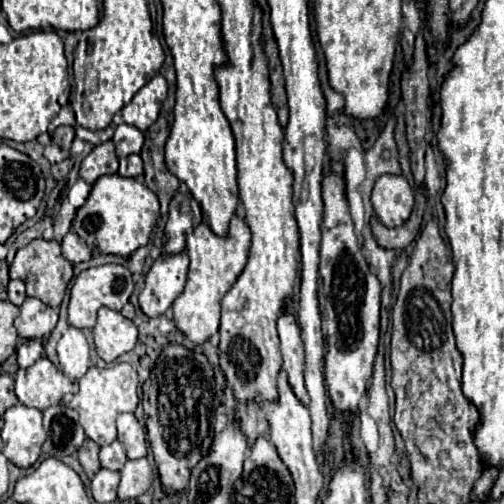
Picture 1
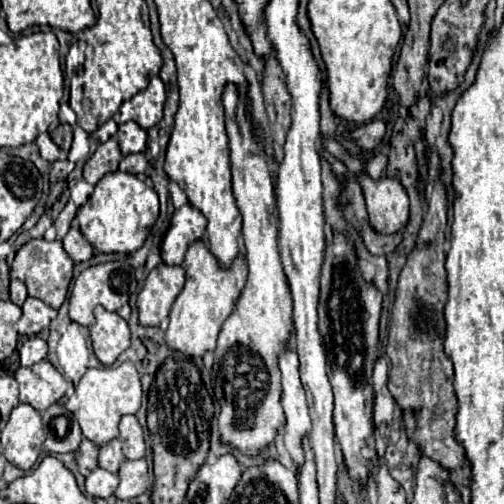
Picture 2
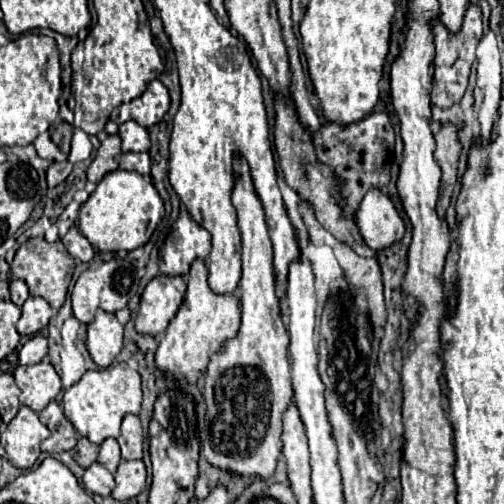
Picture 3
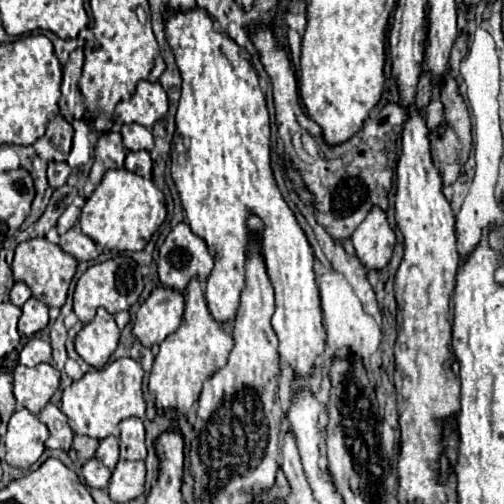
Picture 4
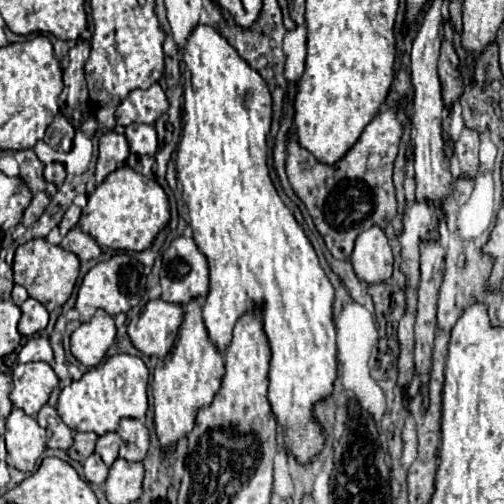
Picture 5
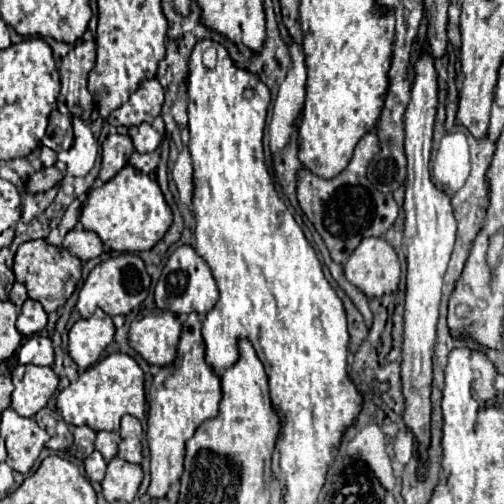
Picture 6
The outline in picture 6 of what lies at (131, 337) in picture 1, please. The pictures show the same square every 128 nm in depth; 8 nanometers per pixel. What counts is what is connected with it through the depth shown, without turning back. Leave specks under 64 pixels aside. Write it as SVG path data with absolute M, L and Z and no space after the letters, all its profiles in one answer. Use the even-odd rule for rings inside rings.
M98 310L94 312L94 316L78 320L70 328L68 352L78 366L88 368L98 362L104 348L112 342L112 336L114 336L112 318Z

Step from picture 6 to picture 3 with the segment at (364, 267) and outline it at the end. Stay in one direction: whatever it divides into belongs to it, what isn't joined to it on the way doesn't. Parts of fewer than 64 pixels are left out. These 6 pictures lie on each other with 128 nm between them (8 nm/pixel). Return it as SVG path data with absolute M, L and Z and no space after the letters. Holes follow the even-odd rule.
M380 190L366 192L356 214L356 224L366 246L374 252L390 248L404 236L404 220L400 218L400 212Z

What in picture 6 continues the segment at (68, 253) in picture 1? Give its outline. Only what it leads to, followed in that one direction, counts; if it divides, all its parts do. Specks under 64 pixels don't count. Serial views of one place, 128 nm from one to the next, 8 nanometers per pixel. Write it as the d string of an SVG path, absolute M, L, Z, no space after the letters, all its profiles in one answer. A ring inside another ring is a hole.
M76 226L74 230L70 230L62 242L62 246L74 254L76 258L80 258L82 262L90 260L90 258L96 258L102 254L102 240L94 234L94 232L88 232L80 226Z

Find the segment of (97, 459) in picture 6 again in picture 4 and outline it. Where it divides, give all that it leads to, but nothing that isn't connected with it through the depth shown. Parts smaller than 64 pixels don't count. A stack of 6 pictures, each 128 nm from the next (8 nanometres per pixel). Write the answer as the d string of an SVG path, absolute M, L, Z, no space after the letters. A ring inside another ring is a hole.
M90 458L84 468L82 468L82 474L86 478L86 484L92 486L92 488L106 488L108 486L108 480L110 480L110 470L100 464L96 458Z

